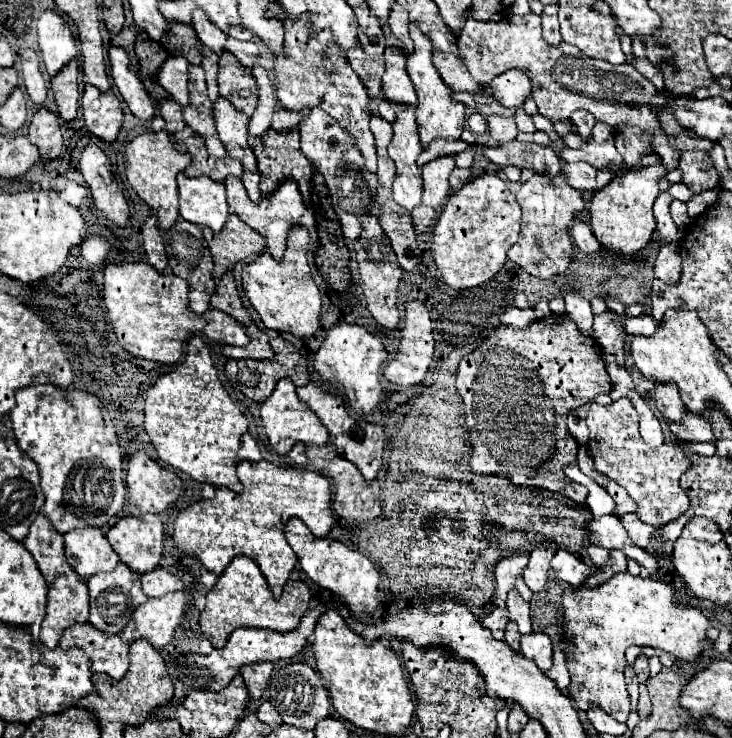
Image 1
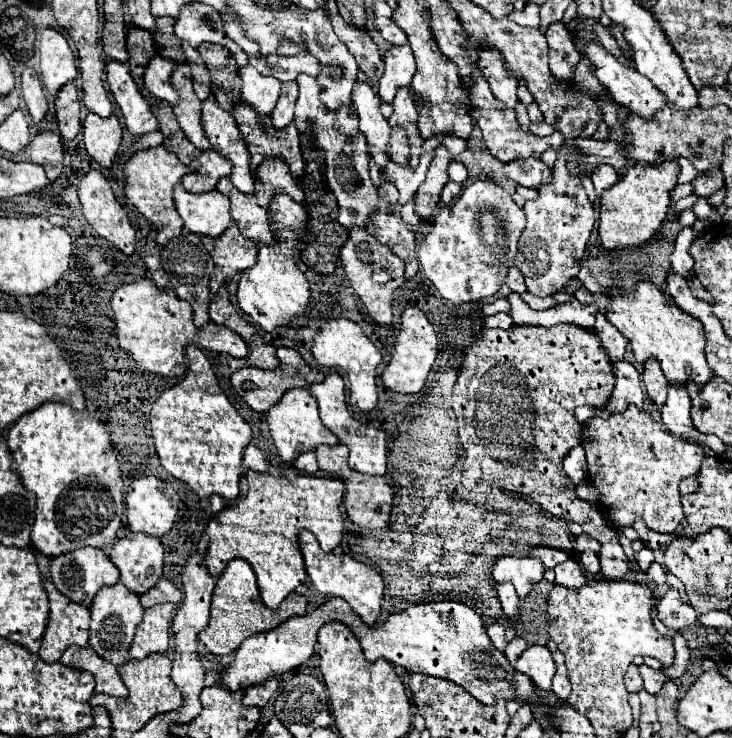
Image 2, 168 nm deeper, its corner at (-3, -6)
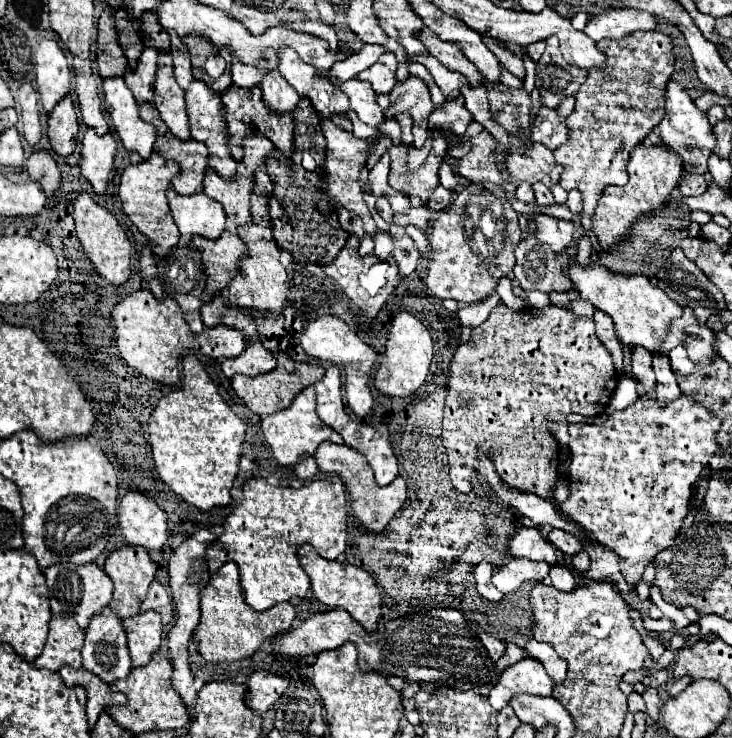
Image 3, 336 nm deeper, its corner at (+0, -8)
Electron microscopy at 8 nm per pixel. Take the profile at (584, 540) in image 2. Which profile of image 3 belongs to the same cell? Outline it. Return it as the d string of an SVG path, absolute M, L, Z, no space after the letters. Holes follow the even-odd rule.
M552 530L546 538L556 550L560 550L562 554L566 556L574 556L576 552L582 550L582 542L578 538L574 538L572 534L568 532L562 532L562 530Z

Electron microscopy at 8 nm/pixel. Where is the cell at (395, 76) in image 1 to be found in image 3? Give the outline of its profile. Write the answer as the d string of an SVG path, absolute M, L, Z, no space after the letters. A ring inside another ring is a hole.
M384 52L376 60L376 64L370 66L368 70L360 72L358 78L360 80L368 80L376 94L388 94L396 84L396 66L398 66L398 62L396 62L394 54Z

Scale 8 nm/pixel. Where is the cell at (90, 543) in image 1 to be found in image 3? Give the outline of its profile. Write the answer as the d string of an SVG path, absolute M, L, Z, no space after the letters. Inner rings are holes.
M54 564L44 570L46 586L50 592L50 610L52 616L72 616L80 630L86 630L92 616L96 616L112 600L112 580L96 564Z

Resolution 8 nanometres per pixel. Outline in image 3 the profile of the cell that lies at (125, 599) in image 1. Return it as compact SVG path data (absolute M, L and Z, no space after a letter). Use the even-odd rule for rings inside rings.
M108 606L102 608L102 612L96 614L90 620L88 628L86 628L86 640L84 640L84 648L82 648L82 658L84 658L84 668L90 670L92 674L96 674L106 684L112 684L112 682L116 682L120 678L126 678L128 672L132 670L122 620Z

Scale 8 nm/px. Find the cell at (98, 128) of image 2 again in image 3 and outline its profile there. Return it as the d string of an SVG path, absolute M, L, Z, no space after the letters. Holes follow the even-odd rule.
M88 128L82 140L82 158L78 166L82 176L92 184L94 194L106 192L114 154L116 154L116 140L112 138L112 134L98 136L92 128Z

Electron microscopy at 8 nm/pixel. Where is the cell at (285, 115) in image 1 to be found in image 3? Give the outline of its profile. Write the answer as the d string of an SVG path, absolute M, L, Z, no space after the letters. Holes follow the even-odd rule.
M276 68L266 72L262 80L262 92L264 92L264 102L274 112L292 112L300 100L298 92L282 78L282 74Z

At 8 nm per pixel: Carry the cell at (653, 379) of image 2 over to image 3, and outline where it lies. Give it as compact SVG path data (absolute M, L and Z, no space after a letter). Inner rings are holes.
M632 348L632 372L640 378L642 388L652 390L656 386L652 372L652 354L646 348Z

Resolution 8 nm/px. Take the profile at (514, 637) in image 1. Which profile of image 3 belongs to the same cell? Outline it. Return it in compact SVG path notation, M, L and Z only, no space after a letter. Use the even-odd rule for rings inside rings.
M506 644L506 652L504 652L504 656L496 662L496 668L498 668L500 672L504 672L508 666L520 662L522 658L524 658L524 650L522 650L520 646L516 646L516 644Z

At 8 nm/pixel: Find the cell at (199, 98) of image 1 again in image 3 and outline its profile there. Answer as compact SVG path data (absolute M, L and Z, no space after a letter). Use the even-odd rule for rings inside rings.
M160 52L158 56L158 72L154 82L154 106L160 112L160 118L170 128L170 132L180 138L190 138L190 126L184 104L184 90L176 84L172 74L172 56L170 52Z

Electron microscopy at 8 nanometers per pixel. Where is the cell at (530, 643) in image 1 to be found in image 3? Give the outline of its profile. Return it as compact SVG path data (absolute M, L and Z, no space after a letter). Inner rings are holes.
M522 658L518 664L502 672L500 682L496 684L496 688L492 688L488 700L494 710L502 710L516 692L534 694L534 696L550 696L552 688L554 688L554 682L544 672L544 666L536 664L536 660Z

